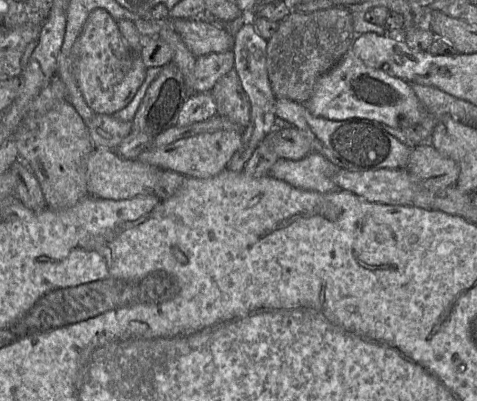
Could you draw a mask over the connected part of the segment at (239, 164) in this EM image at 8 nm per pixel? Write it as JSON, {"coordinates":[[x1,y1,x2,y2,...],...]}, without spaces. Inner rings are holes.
{"coordinates":[[246,21,235,35,233,52,235,55,234,68,237,71,244,91,250,104,250,123,242,131,242,145,233,155,226,168,233,172,242,172,246,163,264,138,274,129,276,123,275,104,277,97,273,93,268,78,266,60,267,40,262,38,254,27,253,21]]}

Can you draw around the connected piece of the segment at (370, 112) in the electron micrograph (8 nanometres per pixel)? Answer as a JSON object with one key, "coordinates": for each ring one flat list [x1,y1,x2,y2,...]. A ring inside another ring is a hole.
{"coordinates":[[351,47,336,66,317,80,312,96,304,104,313,115,329,120,368,119,397,129,417,125,427,115,424,106,418,99,410,83,382,70,367,67,351,51]]}

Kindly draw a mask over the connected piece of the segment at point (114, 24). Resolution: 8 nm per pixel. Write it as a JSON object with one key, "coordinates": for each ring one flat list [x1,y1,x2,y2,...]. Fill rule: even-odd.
{"coordinates":[[95,9,72,48,73,74,87,105,99,114,113,115,134,98,146,77,141,53,131,50,118,22,104,9]]}

